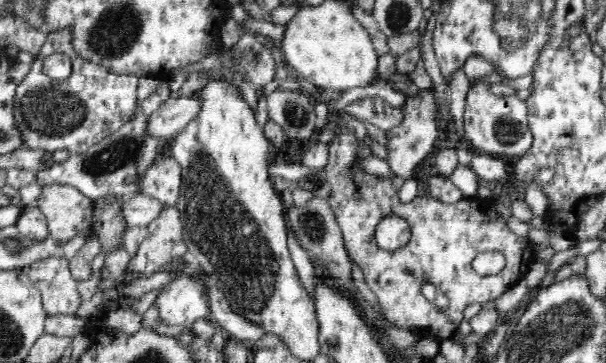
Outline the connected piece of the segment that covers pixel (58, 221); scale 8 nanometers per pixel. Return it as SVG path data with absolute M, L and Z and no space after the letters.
M42 183L36 205L48 222L49 233L65 242L92 228L94 207L91 203L75 187Z

